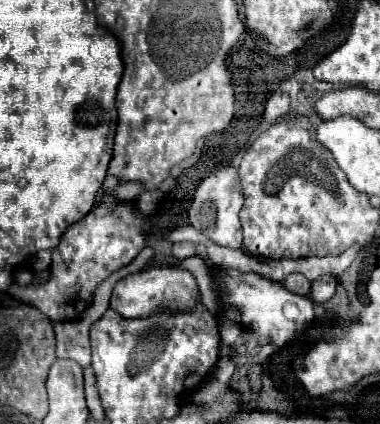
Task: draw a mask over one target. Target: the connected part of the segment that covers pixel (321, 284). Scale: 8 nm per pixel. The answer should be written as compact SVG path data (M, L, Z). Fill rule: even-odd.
M324 274L324 276L320 276L318 280L312 282L310 298L314 302L318 302L318 304L324 304L324 302L328 302L334 296L334 290L336 290L336 278L332 274Z

